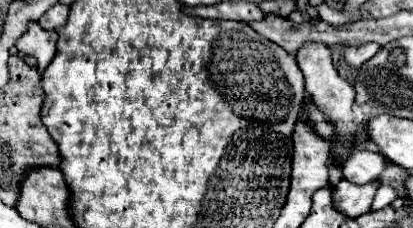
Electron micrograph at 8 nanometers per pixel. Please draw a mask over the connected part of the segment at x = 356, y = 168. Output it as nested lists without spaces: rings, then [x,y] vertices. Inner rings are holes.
[[[356,150],[352,158],[348,158],[348,166],[344,166],[344,178],[352,184],[370,184],[382,176],[386,170],[386,158],[378,152]]]

